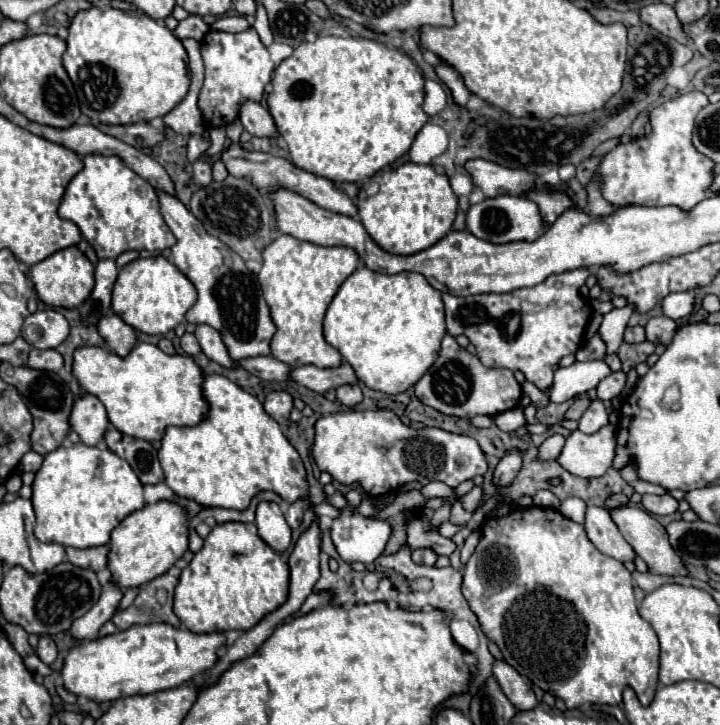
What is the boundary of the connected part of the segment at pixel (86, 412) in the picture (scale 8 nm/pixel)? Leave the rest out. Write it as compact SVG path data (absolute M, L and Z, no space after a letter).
M83 394L73 404L71 428L81 436L83 444L97 446L109 428L109 416L105 406L95 396Z

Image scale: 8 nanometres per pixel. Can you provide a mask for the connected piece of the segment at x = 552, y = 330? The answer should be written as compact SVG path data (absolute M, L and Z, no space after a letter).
M577 268L577 272L563 272L561 276L549 276L549 280L533 288L519 288L509 294L479 294L479 296L465 296L465 298L443 294L447 332L451 336L465 334L471 340L471 344L475 344L477 356L485 366L521 370L531 384L535 384L541 392L545 392L553 382L553 366L563 356L575 354L581 348L587 322L593 316L591 304L585 302L579 292L579 288L585 284L589 274L591 272L587 268Z

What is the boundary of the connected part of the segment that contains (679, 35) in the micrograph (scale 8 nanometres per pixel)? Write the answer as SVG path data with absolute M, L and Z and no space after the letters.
M657 2L657 4L649 4L649 6L639 8L637 14L645 24L655 28L657 32L689 46L689 40L685 40L685 32L681 32L681 22L677 20L677 14L675 14L673 6Z

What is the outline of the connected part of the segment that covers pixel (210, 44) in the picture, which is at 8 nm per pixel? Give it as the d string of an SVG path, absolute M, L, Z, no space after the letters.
M253 26L237 34L217 30L207 32L201 42L201 56L205 62L205 82L199 94L199 108L207 128L233 122L237 118L237 104L241 104L241 100L259 102L275 68L269 50L259 40Z

